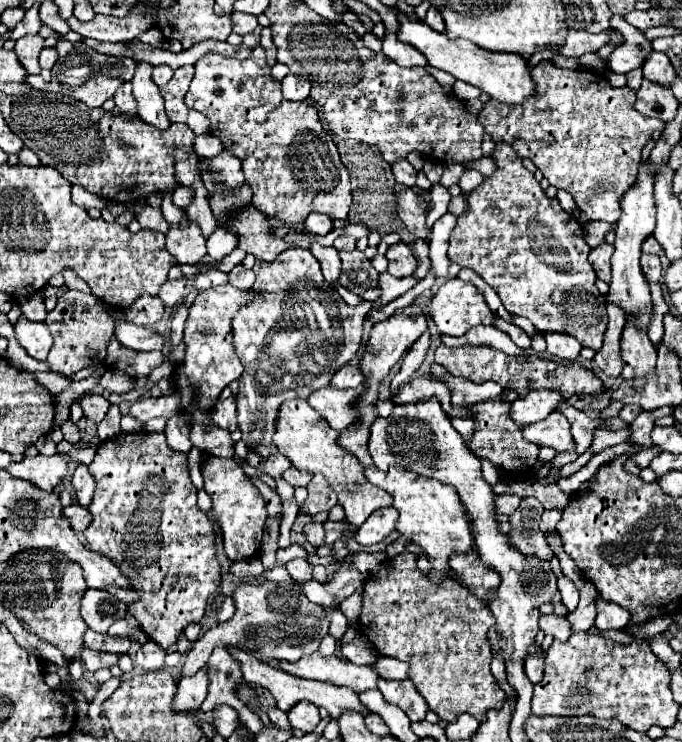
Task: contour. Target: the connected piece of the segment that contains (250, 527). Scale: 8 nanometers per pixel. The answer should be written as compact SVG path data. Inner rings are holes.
M207 456L203 466L203 478L205 478L205 492L213 500L211 514L219 522L223 532L223 544L229 560L247 560L255 558L261 550L261 536L263 536L263 524L267 520L267 506L263 496L259 494L257 486L245 476L243 468L237 466L233 458L217 458Z

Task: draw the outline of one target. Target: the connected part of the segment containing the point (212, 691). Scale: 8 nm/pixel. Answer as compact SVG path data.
M217 646L207 662L207 668L211 672L211 684L209 684L209 696L199 708L199 720L213 726L213 708L219 704L229 704L235 710L239 708L241 700L237 700L235 690L243 682L239 660L231 656L231 652L225 646Z

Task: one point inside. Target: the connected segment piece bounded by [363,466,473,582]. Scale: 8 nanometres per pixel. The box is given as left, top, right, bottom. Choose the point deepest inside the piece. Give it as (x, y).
(430, 515)

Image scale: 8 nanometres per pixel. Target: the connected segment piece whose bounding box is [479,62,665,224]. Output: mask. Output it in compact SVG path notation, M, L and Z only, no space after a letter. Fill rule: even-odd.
M539 62L531 70L531 78L535 78L535 92L523 104L499 104L497 100L489 100L479 114L479 124L483 124L485 132L489 132L497 144L511 144L521 158L533 160L551 186L567 190L587 220L617 222L621 214L619 202L635 182L641 150L653 132L659 134L663 130L665 122L639 114L635 110L635 90L627 86L613 88L609 80L597 72L565 70L551 62Z

